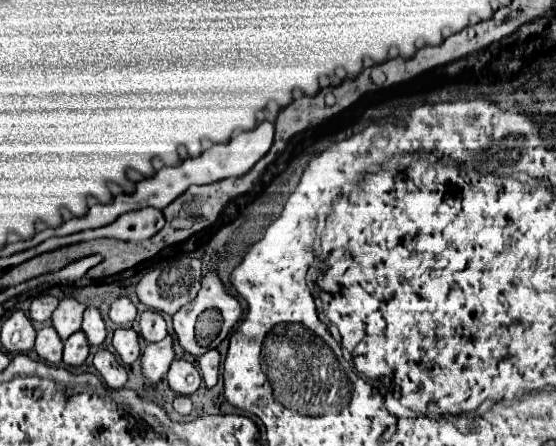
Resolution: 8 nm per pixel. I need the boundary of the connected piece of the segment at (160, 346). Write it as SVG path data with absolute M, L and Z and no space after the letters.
M167 334L163 340L147 344L147 348L141 354L145 386L155 386L157 382L161 382L173 362L173 358L175 358L173 336Z

